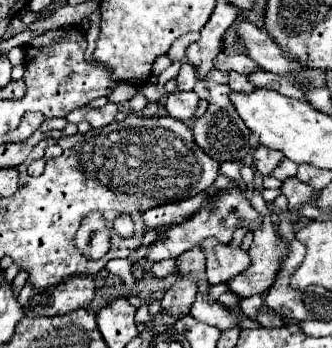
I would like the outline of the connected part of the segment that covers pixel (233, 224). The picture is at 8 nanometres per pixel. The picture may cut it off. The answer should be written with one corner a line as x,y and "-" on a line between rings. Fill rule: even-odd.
222,189
218,191
210,203
206,203
198,215
186,219
180,225
172,225
164,239
158,239
156,243
148,245
148,259
152,261
162,261
162,259
178,259
184,251
188,251
190,247
198,247
206,237
214,237
220,243
230,243
232,235
236,229
246,229
246,231
256,231
258,227
262,227
264,219
262,215
248,203
248,199
244,197
242,189

